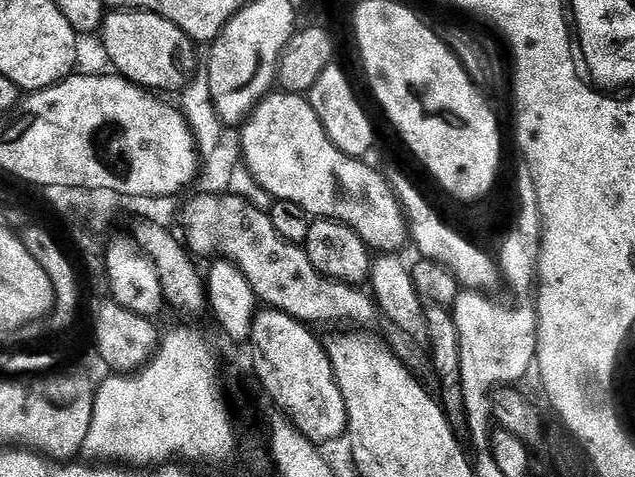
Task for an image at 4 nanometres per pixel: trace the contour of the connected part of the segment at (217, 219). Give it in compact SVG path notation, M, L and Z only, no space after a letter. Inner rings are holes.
M201 192L198 193L198 195L198 198L191 199L186 206L184 204L183 209L179 214L180 225L185 225L185 234L183 233L184 245L188 247L188 249L192 251L194 255L217 254L213 256L222 256L224 259L235 263L236 266L243 272L243 276L247 276L247 280L255 292L258 303L264 304L270 310L281 310L287 316L291 316L295 320L299 320L300 322L304 322L306 324L314 324L313 322L350 322L350 324L353 325L350 327L353 328L369 328L372 327L369 325L371 325L373 321L378 321L379 311L377 308L377 303L373 301L372 293L366 292L364 289L361 291L361 288L358 288L356 285L350 284L348 282L336 282L335 280L331 280L327 276L323 276L321 273L319 273L319 271L315 268L315 264L311 264L311 260L307 256L304 245L283 240L283 236L279 236L279 232L275 232L275 224L271 224L271 220L269 219L269 215L266 213L266 211L257 210L256 207L248 202L248 200L230 192L226 194L206 194Z

